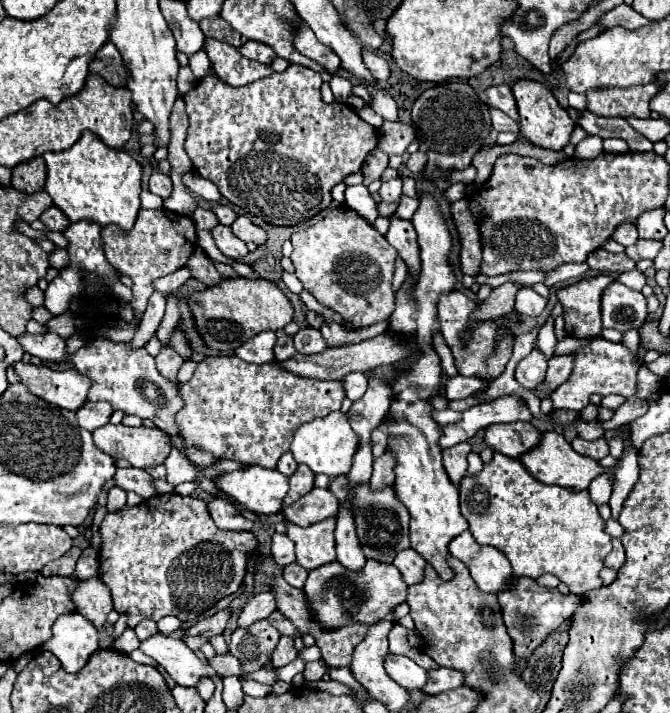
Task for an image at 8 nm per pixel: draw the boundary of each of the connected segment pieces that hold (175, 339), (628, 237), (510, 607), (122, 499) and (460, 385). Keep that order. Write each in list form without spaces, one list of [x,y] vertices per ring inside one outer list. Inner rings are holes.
[[[180,329],[172,335],[170,347],[172,347],[172,349],[176,349],[184,359],[188,359],[188,357],[192,355],[192,349],[190,349],[190,345],[188,345],[188,341],[186,341],[186,337],[182,335],[182,331],[180,331]]]
[[[624,223],[624,225],[620,225],[620,227],[612,233],[612,239],[618,241],[620,245],[624,245],[624,247],[632,245],[632,243],[638,239],[636,225],[632,225],[632,223]]]
[[[516,577],[516,589],[512,591],[514,593],[498,593],[498,601],[504,613],[506,629],[514,641],[514,653],[520,659],[528,659],[530,653],[540,645],[540,641],[544,641],[548,633],[552,633],[552,629],[560,627],[566,619],[570,619],[582,599],[576,595],[562,595],[558,589],[540,587],[534,579],[528,577]]]
[[[112,487],[108,491],[108,503],[106,503],[106,509],[108,511],[118,511],[126,505],[126,491],[120,489],[120,487]]]
[[[456,375],[456,377],[446,379],[442,397],[446,397],[446,399],[464,399],[464,397],[474,395],[480,387],[482,387],[482,381],[480,381],[480,379]]]

